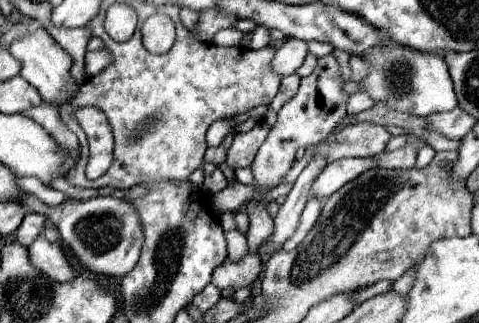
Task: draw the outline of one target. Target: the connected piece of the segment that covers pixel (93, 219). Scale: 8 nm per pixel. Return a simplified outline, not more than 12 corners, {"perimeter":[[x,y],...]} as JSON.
{"perimeter":[[114,197],[48,207],[46,215],[88,271],[124,277],[144,235],[138,213]]}

